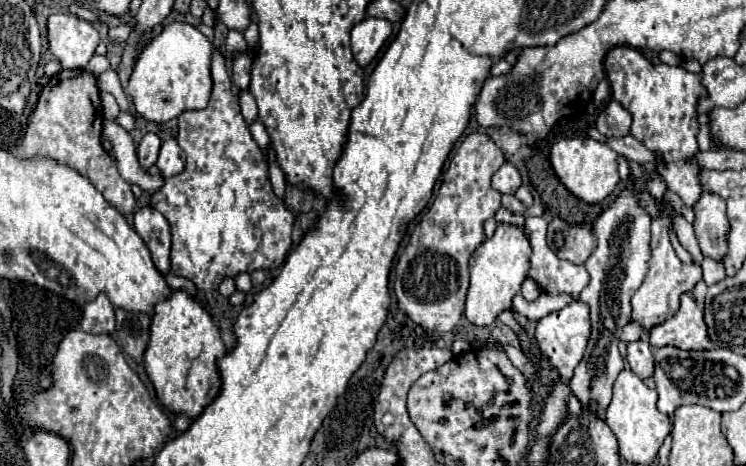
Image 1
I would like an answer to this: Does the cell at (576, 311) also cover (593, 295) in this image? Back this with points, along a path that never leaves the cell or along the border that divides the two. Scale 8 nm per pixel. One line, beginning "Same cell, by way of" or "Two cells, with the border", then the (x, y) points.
Two cells, with the border (569, 380), (572, 379), (574, 369), (576, 369), (578, 363), (582, 361), (588, 339), (591, 335), (590, 308), (580, 298)

